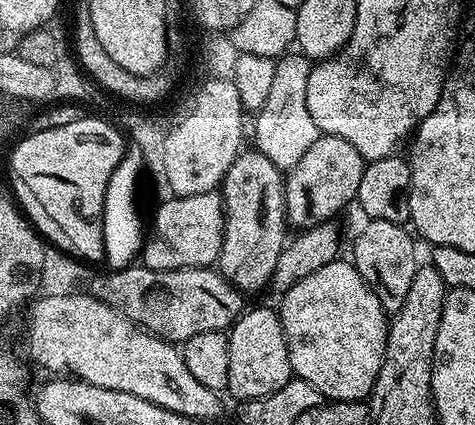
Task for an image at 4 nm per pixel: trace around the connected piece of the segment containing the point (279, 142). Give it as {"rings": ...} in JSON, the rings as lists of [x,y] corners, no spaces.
{"rings":[[[288,52],[276,61],[275,72],[268,98],[262,109],[257,111],[256,144],[257,151],[270,158],[282,170],[290,170],[298,164],[320,133],[310,112],[306,109],[306,89],[311,61],[299,52]]]}

